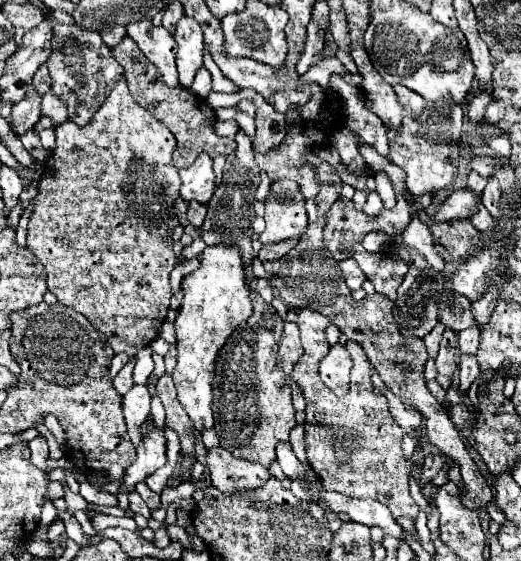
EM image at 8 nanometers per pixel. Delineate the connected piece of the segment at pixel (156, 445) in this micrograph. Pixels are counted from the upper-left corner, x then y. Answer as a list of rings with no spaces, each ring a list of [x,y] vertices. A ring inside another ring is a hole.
[[[152,424],[152,432],[142,436],[138,444],[138,458],[126,470],[126,480],[120,486],[120,492],[134,492],[138,482],[146,482],[150,474],[166,464],[166,436],[164,430]]]

